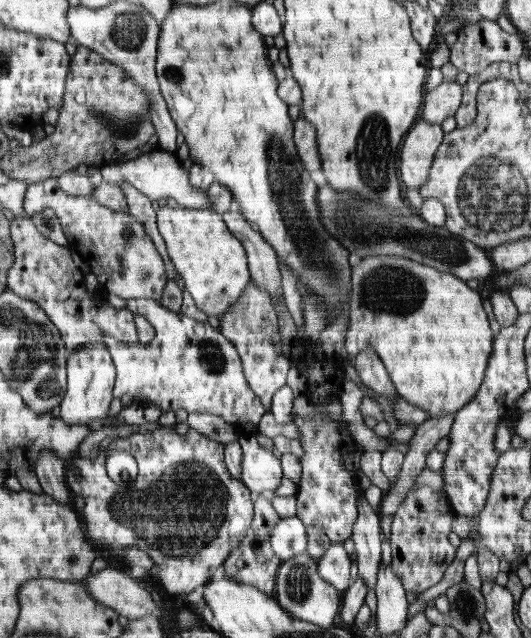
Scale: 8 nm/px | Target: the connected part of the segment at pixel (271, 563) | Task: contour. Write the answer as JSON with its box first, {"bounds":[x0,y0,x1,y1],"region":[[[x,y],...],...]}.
{"bounds":[221,491,284,595],"region":[[[266,491],[255,496],[254,521],[251,522],[250,528],[247,529],[245,538],[239,543],[237,548],[234,548],[231,556],[227,558],[224,566],[221,568],[227,578],[235,579],[242,583],[249,583],[268,595],[273,595],[276,589],[277,570],[284,563],[271,550],[271,543],[269,542],[270,530],[281,519],[273,507],[273,495],[273,491]]]}

